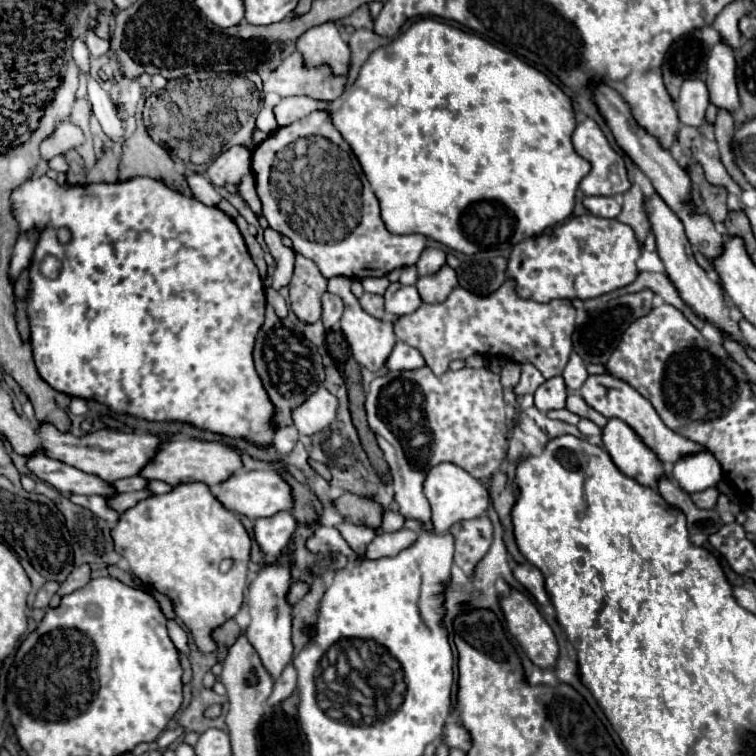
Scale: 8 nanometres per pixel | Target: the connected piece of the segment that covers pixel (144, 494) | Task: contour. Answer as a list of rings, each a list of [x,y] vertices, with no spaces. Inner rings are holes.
[[[139,490],[139,492],[131,492],[131,494],[119,494],[119,496],[115,496],[113,500],[107,500],[107,502],[117,512],[125,512],[125,510],[137,506],[141,500],[151,498],[151,496],[155,496],[151,490]]]

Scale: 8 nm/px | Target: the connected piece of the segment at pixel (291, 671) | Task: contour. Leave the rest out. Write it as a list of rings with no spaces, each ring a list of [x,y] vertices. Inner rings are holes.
[[[289,664],[289,666],[283,670],[283,674],[277,678],[277,682],[275,682],[275,686],[273,686],[273,692],[271,692],[271,696],[269,696],[269,704],[275,706],[275,704],[283,702],[285,698],[289,698],[289,696],[293,694],[295,686],[297,686],[297,672],[295,672],[295,668]]]

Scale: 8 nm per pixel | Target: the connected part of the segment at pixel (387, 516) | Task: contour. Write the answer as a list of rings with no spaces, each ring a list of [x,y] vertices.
[[[391,504],[389,510],[383,512],[383,522],[381,526],[375,530],[375,534],[383,534],[383,532],[397,532],[403,528],[403,516],[397,512],[397,506]]]

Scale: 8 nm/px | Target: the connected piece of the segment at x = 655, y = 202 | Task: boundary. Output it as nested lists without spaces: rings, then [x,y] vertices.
[[[651,194],[649,198],[645,198],[645,212],[649,216],[649,222],[651,222],[651,232],[655,234],[655,240],[657,240],[657,252],[669,272],[669,278],[671,282],[675,284],[677,292],[681,294],[681,298],[691,306],[693,312],[701,314],[707,318],[709,324],[713,324],[717,330],[721,330],[725,336],[729,338],[735,338],[741,342],[741,334],[739,334],[739,328],[737,328],[737,322],[731,320],[729,316],[729,310],[723,302],[723,296],[721,296],[721,286],[711,282],[705,274],[705,270],[695,262],[693,258],[693,250],[691,250],[691,244],[685,236],[685,230],[683,230],[683,224],[681,220],[677,218],[677,214],[663,202],[663,198],[659,194]]]

